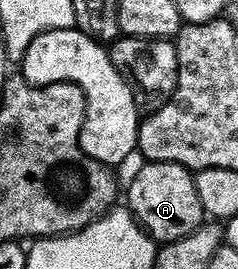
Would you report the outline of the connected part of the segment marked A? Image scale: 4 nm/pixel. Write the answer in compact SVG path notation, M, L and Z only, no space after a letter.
M144 161L141 164L136 171L136 176L128 183L128 200L126 200L126 206L136 216L136 222L160 245L178 241L191 231L198 230L205 222L206 216L202 209L202 201L198 201L198 189L193 172L177 163Z

